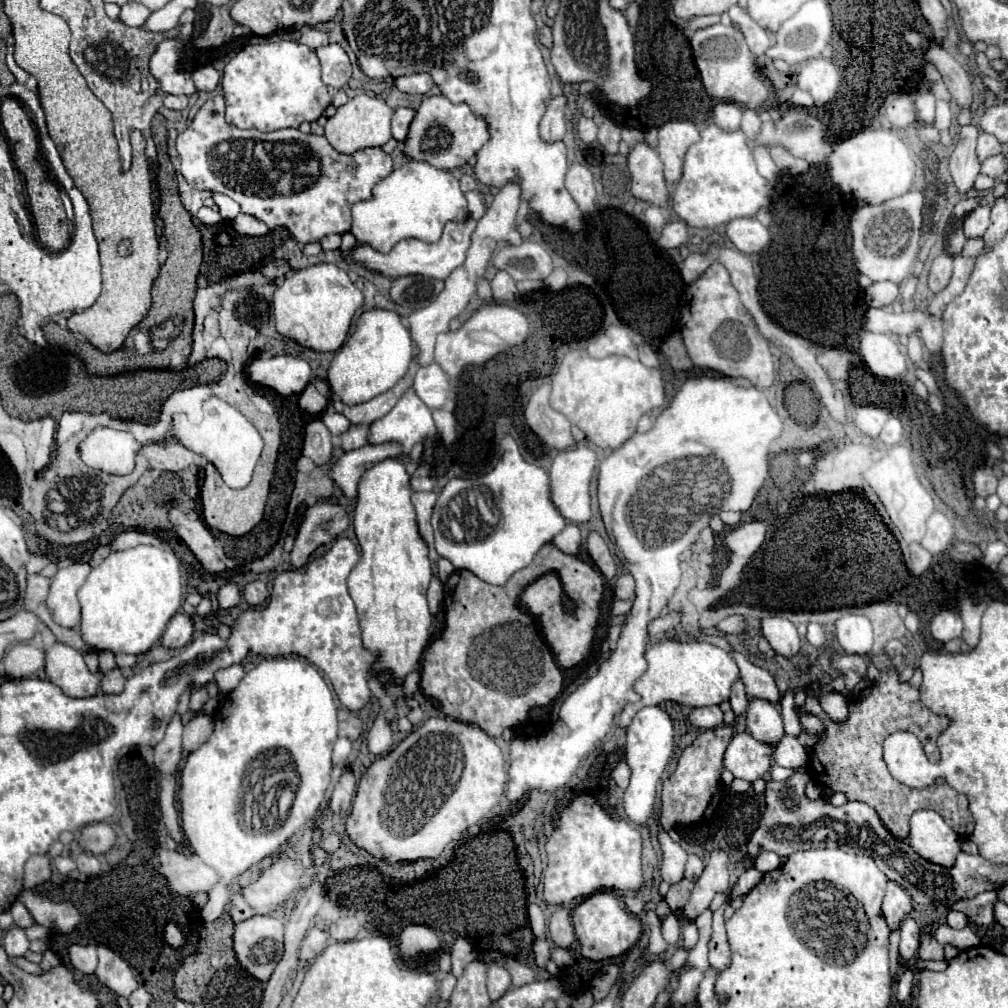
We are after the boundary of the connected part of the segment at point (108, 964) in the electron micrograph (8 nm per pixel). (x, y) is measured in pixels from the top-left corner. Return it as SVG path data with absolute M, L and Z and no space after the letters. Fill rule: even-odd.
M98 944L98 968L96 968L96 978L106 984L110 990L114 990L116 994L122 994L124 998L128 998L132 994L132 990L136 990L138 982L134 980L134 974L130 970L130 966L108 946Z

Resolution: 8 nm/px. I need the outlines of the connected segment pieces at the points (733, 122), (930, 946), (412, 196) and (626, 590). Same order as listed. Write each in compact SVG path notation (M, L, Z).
M718 102L712 110L712 122L726 132L734 132L740 128L742 108L736 102Z
M920 934L920 948L918 956L922 960L944 960L944 946L936 942L932 934Z
M410 160L376 184L370 200L352 206L350 232L360 244L368 244L378 252L390 252L400 240L406 238L436 242L442 236L446 222L460 222L466 218L468 206L456 176L448 170L438 170L428 162Z
M630 574L618 576L618 578L616 578L614 594L616 594L620 600L632 600L632 596L634 596L634 578L632 578Z

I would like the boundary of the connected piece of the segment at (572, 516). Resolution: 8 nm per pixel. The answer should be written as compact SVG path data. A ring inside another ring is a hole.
M586 440L576 442L572 448L560 450L550 468L550 484L552 484L552 502L560 508L562 516L568 522L588 522L590 520L590 480L596 468L596 452L590 448Z

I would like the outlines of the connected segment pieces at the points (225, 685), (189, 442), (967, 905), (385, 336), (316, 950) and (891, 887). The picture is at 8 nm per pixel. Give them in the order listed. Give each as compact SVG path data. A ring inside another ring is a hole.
M240 664L236 666L230 666L230 668L222 668L214 674L214 682L220 686L220 692L222 694L228 694L236 688L236 684L242 680L244 676L244 668Z
M210 398L204 404L204 412L202 412L200 420L192 420L186 414L174 414L172 426L174 426L176 438L182 440L182 444L186 448L190 448L192 452L206 456L218 468L218 472L222 474L224 482L230 488L248 486L264 442L262 442L258 430L254 428L254 424L246 416L242 416L236 408L232 408L228 402L224 402L220 398Z
M986 891L968 900L958 900L954 908L960 908L960 912L964 912L976 926L990 926L994 922L992 904L996 898L998 898L996 891Z
M364 310L350 338L334 352L328 368L328 384L344 404L362 404L390 390L406 374L410 360L412 338L404 320L392 310Z
M320 928L308 930L308 934L306 934L304 942L302 942L302 948L300 948L302 960L310 964L326 948L326 942L328 942L328 932L324 932Z
M890 880L886 886L886 896L882 904L882 912L888 926L890 928L900 926L902 918L906 918L910 910L912 910L912 898L908 896L908 892L904 892L904 888L900 888L896 882Z

